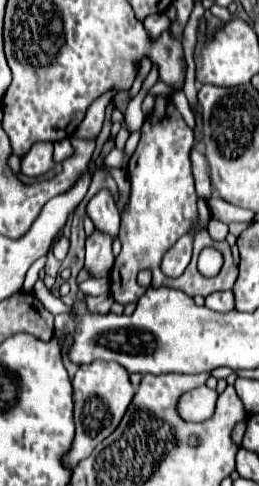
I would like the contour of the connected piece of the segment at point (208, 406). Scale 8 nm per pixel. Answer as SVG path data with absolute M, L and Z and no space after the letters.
M206 385L184 393L178 401L178 413L184 421L206 421L214 415L218 393Z

